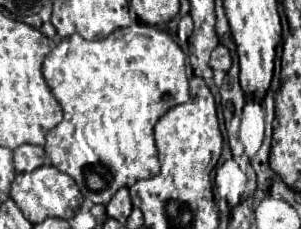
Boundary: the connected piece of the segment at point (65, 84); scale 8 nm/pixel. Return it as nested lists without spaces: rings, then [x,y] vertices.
[[[136,22],[128,28],[114,30],[102,40],[84,40],[80,34],[72,34],[46,56],[42,74],[64,110],[64,120],[46,136],[46,156],[54,168],[74,178],[84,198],[90,198],[94,204],[108,204],[120,188],[130,188],[134,182],[160,172],[154,126],[170,108],[190,99],[186,56],[166,32]]]

